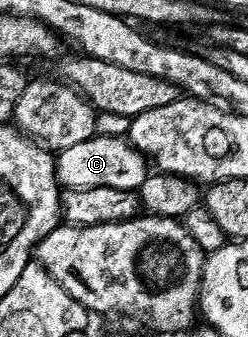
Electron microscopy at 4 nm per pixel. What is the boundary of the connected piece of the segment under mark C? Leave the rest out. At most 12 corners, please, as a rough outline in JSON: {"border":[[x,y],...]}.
{"border":[[125,137],[80,140],[56,154],[67,190],[138,192],[148,159]]}

